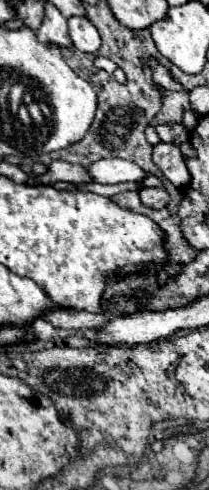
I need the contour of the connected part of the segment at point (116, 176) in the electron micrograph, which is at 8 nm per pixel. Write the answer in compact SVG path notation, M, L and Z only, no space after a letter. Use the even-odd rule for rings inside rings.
M103 158L93 164L89 164L87 174L91 180L99 184L119 184L119 182L137 182L147 176L137 164L131 160L121 160L121 158Z

